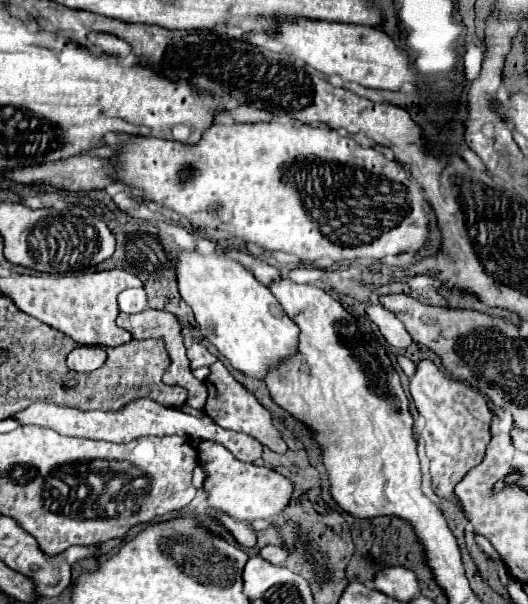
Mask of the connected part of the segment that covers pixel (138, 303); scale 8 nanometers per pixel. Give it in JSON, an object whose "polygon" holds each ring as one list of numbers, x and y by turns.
{"polygon":[[126,289,118,295,118,305,122,313,140,313,148,307,148,297,144,289]]}

